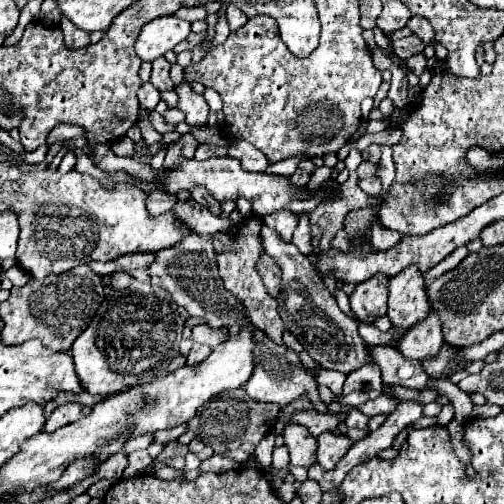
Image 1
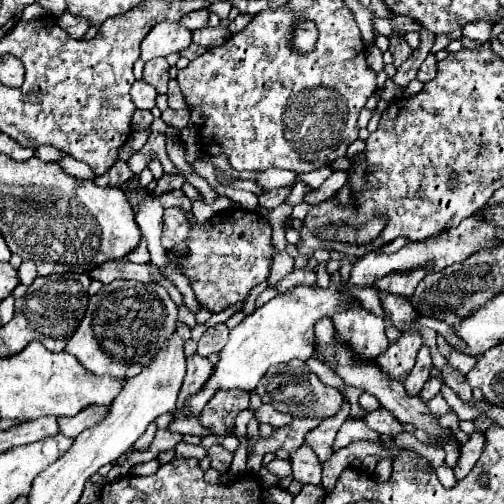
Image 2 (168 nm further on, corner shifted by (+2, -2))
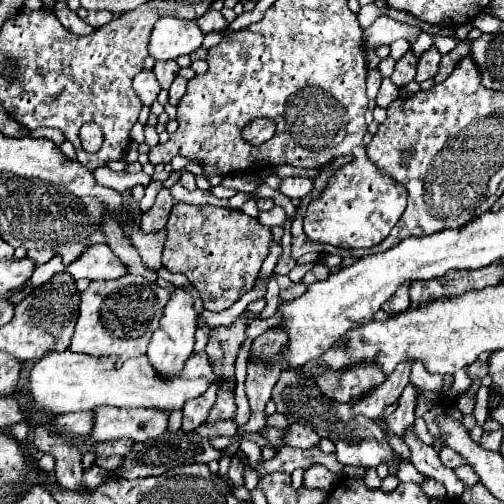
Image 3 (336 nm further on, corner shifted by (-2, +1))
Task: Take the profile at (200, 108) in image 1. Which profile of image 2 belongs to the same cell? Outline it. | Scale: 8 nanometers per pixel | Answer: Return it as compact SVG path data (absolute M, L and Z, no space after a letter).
M170 80L170 86L168 86L168 106L170 108L184 108L184 110L190 110L186 100L182 98L182 92L180 92L180 86L176 80Z

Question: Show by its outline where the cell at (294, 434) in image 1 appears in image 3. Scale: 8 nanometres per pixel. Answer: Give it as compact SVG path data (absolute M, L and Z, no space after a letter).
M312 465L304 473L304 487L306 489L324 489L332 491L332 487L338 483L338 475L328 471L324 465Z

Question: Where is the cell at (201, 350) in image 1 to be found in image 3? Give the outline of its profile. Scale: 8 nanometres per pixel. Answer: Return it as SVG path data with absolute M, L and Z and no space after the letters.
M216 385L208 387L208 391L198 397L198 399L192 399L184 405L184 419L182 419L182 429L184 431L194 431L196 427L204 425L206 419L208 419L208 413L210 409L214 407L216 403Z

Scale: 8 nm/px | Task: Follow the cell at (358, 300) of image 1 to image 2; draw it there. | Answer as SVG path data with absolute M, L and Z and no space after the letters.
M356 300L356 306L338 312L332 322L336 326L336 336L352 346L362 358L374 360L390 344L384 334L384 318L362 308L360 300Z

